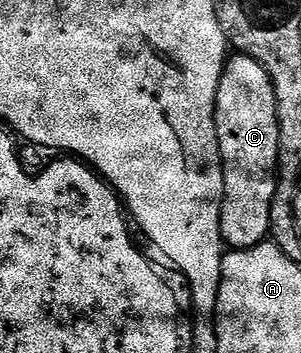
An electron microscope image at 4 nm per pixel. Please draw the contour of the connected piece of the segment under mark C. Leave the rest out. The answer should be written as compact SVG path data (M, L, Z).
M235 54L223 65L221 82L217 86L215 129L223 159L223 209L219 225L223 243L228 249L252 248L264 243L271 231L271 207L279 170L279 119L275 105L275 91L269 74L252 56Z

